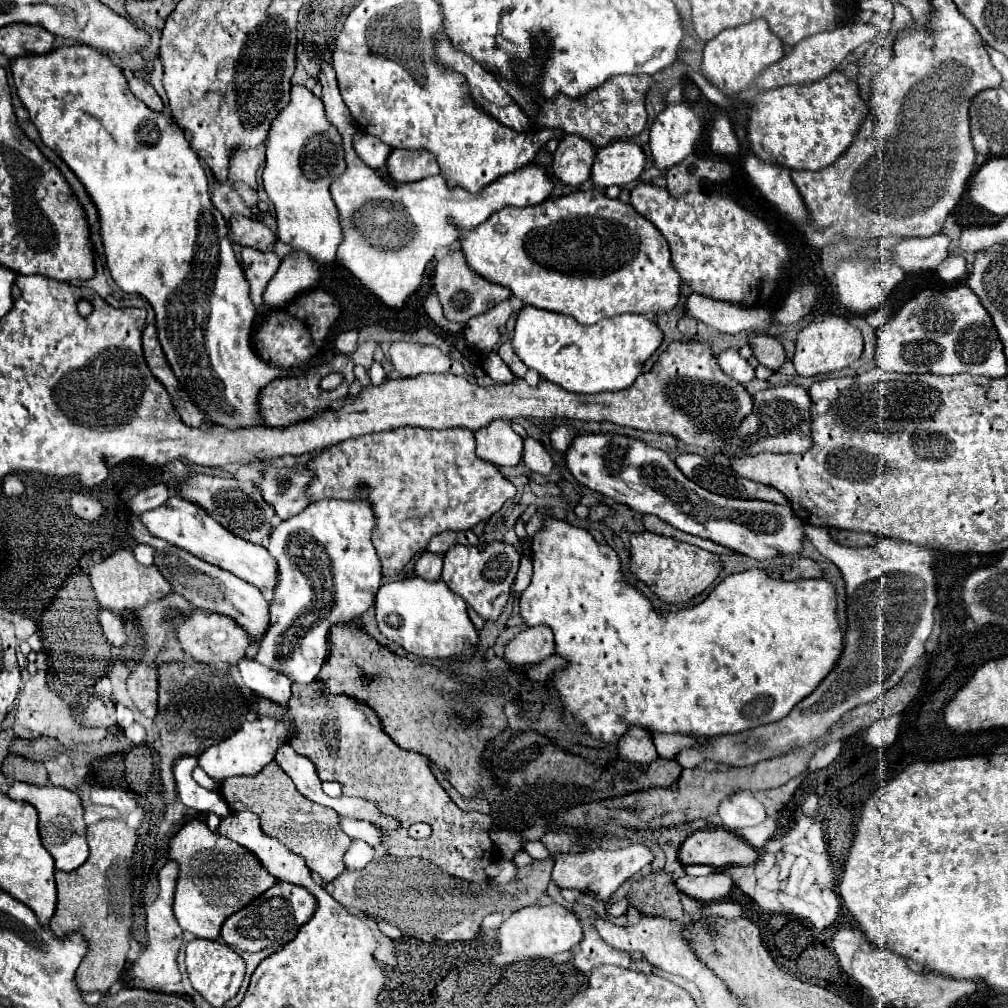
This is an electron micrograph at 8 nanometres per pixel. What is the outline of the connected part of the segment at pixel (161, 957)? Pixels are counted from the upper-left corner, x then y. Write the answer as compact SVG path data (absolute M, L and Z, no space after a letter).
M168 861L160 873L160 893L158 899L146 907L146 927L148 927L148 947L140 953L138 961L132 965L134 973L134 985L154 991L160 985L168 983L180 983L180 971L176 963L178 949L182 945L182 929L174 917L174 893L176 893L176 881L178 881L178 867L176 861Z

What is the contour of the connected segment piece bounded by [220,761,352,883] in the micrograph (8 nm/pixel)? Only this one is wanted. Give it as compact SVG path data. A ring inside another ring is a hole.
M276 761L268 763L262 769L262 773L254 777L246 777L246 775L232 777L222 785L220 793L228 801L228 807L232 811L256 813L262 821L264 833L276 837L290 851L304 857L308 869L318 873L326 883L334 881L346 869L342 857L348 849L348 843L352 843L352 839L342 831L338 813L306 799Z

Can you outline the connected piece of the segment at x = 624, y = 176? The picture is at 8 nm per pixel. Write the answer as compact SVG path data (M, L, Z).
M612 141L612 145L600 147L594 159L594 167L592 167L592 181L598 187L610 187L610 185L626 185L630 181L636 181L642 171L646 167L646 153L642 151L642 147L638 147L636 143L630 141Z

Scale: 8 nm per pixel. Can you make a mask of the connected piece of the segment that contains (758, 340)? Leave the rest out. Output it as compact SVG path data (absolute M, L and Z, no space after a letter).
M748 335L748 343L760 365L778 371L786 359L784 347L772 335Z

